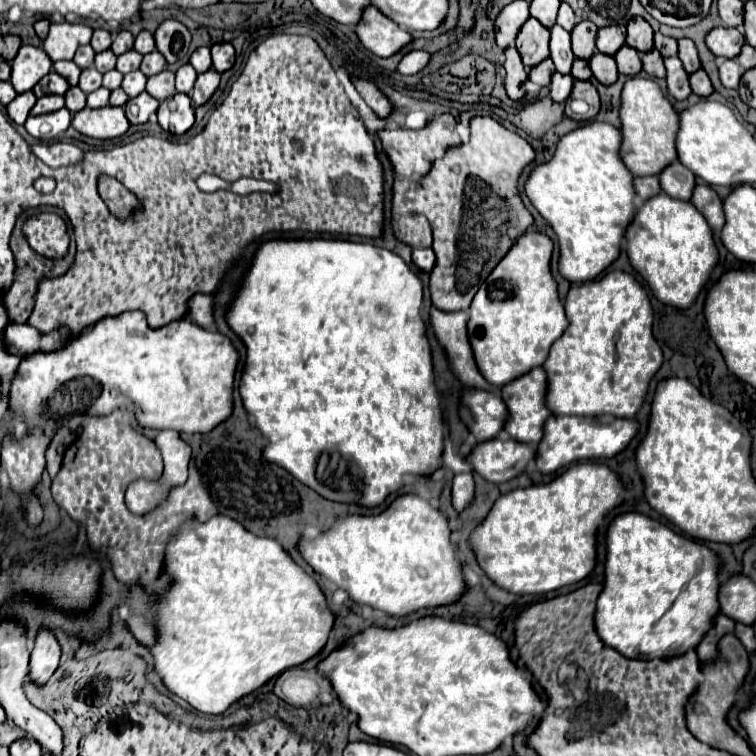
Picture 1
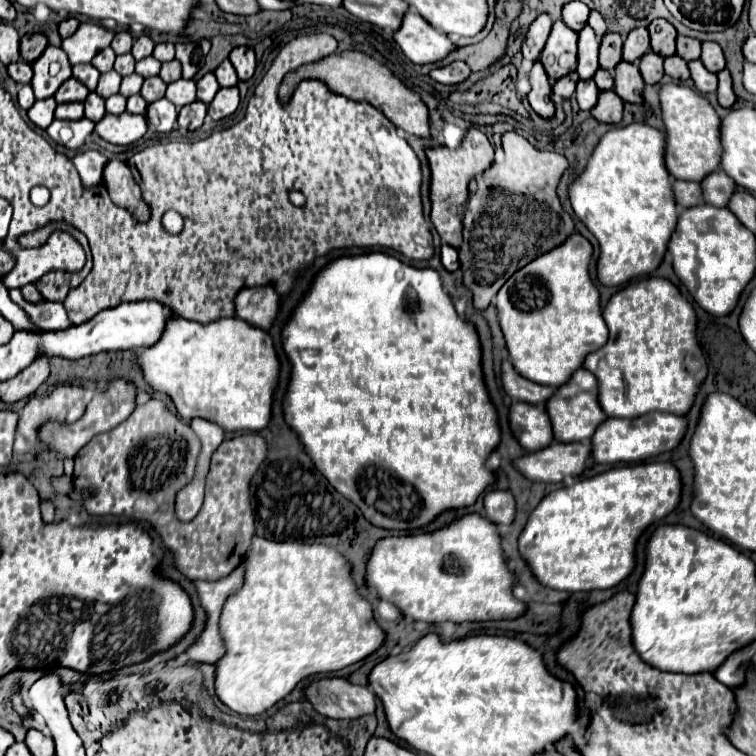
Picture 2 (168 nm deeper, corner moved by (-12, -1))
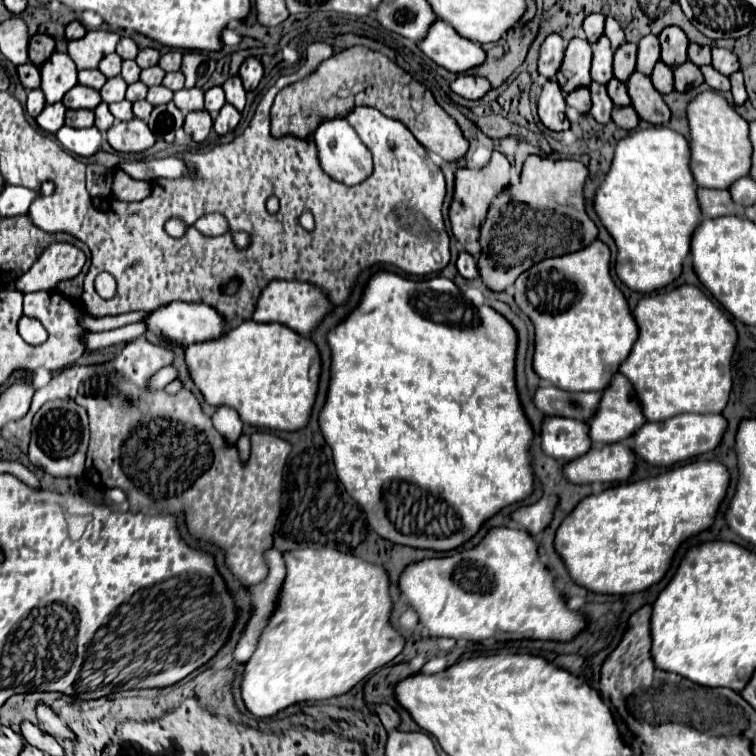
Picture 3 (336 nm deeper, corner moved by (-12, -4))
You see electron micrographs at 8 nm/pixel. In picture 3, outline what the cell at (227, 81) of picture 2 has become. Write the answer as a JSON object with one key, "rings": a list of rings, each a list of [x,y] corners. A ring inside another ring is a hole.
{"rings":[[[238,76],[228,78],[222,88],[224,88],[224,92],[226,92],[226,102],[232,104],[236,110],[242,112],[244,106],[246,106],[246,90],[244,90],[240,78],[238,78]]]}

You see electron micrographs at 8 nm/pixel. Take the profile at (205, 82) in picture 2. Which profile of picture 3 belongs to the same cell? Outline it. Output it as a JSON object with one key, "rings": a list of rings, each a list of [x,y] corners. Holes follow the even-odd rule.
{"rings":[[[214,86],[214,88],[210,88],[210,90],[206,92],[206,110],[210,112],[212,118],[218,116],[218,112],[220,112],[220,108],[222,108],[224,104],[226,104],[226,100],[224,100],[224,90],[222,90],[220,86]]]}

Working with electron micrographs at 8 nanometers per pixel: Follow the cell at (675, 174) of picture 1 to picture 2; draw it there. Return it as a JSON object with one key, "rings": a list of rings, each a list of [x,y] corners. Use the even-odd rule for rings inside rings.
{"rings":[[[714,171],[700,181],[700,189],[706,203],[724,207],[724,203],[728,203],[728,195],[734,191],[734,183],[722,171]]]}

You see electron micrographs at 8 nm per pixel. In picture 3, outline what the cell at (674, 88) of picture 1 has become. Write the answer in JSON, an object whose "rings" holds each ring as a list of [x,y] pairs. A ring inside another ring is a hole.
{"rings":[[[702,66],[700,70],[702,70],[702,74],[704,74],[706,84],[708,84],[712,90],[718,90],[718,92],[728,92],[728,90],[730,90],[730,80],[728,80],[728,76],[716,72],[712,66]]]}

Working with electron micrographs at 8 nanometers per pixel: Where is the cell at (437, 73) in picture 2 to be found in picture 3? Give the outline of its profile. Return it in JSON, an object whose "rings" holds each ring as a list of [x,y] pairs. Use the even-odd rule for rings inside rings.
{"rings":[[[460,74],[450,86],[452,86],[452,90],[456,94],[460,94],[460,96],[464,96],[468,100],[480,100],[480,98],[484,98],[492,90],[490,82],[486,82],[484,78],[466,76],[466,74]]]}

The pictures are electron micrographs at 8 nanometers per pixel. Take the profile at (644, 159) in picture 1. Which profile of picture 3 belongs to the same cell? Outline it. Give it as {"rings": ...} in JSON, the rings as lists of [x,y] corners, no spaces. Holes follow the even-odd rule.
{"rings":[[[702,92],[688,104],[690,146],[692,146],[692,172],[698,186],[728,188],[738,178],[748,176],[752,168],[752,144],[748,120],[720,92]]]}

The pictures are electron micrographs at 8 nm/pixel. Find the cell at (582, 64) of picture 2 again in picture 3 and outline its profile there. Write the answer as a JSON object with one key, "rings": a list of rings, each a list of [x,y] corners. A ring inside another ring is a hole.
{"rings":[[[600,38],[600,42],[596,42],[596,46],[592,46],[594,50],[594,60],[592,60],[592,80],[600,82],[600,84],[608,84],[612,80],[612,58],[614,58],[614,50],[608,42],[608,38]]]}

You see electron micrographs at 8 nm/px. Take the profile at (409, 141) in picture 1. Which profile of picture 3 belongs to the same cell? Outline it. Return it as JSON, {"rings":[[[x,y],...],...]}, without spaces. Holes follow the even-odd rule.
{"rings":[[[496,152],[492,154],[492,162],[484,170],[472,170],[462,168],[456,172],[456,192],[450,206],[450,220],[452,220],[452,232],[458,238],[458,242],[466,248],[470,254],[480,252],[480,226],[486,220],[490,204],[496,200],[496,196],[510,186],[510,162],[504,154]]]}

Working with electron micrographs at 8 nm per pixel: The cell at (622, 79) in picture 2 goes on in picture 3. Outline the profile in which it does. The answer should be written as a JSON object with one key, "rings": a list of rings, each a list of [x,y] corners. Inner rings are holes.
{"rings":[[[640,72],[632,74],[632,80],[628,80],[628,94],[632,98],[632,106],[638,112],[638,116],[654,126],[664,126],[670,120],[670,108],[666,106],[664,98],[656,88],[652,86],[652,80]]]}

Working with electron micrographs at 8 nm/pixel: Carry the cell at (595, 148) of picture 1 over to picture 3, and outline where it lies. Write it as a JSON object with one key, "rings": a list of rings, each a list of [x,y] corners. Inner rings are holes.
{"rings":[[[652,126],[648,130],[632,132],[618,142],[612,168],[596,192],[594,208],[602,224],[616,240],[616,272],[628,288],[636,292],[654,292],[680,278],[684,260],[690,256],[692,234],[698,228],[702,216],[696,188],[698,186],[690,170],[690,142],[686,136],[666,126]]]}

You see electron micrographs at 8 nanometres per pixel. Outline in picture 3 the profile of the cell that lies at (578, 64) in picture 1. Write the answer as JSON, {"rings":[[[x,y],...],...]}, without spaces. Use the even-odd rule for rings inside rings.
{"rings":[[[612,78],[612,82],[608,82],[606,88],[608,88],[608,94],[610,94],[610,98],[614,100],[616,106],[630,106],[630,96],[628,96],[624,82]]]}

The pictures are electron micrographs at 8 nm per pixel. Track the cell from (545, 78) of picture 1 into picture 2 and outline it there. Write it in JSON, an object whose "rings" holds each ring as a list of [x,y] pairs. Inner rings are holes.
{"rings":[[[572,71],[572,73],[564,75],[564,77],[560,77],[560,79],[552,85],[552,91],[554,91],[556,95],[560,95],[560,97],[568,99],[568,97],[574,93],[576,83],[578,83],[578,75]]]}

